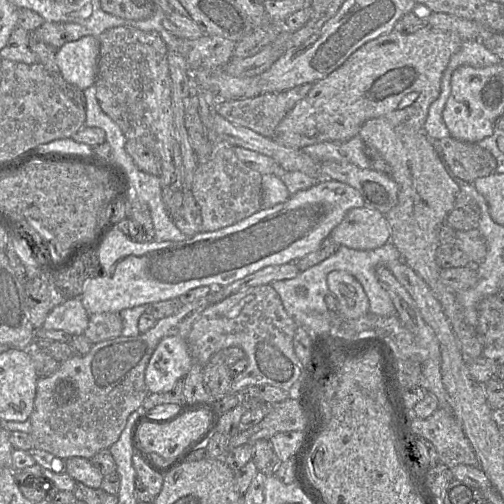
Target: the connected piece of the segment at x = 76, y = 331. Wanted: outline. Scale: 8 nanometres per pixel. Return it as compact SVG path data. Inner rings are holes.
M80 297L66 299L50 311L41 328L61 330L77 336L84 334L89 324L89 316Z

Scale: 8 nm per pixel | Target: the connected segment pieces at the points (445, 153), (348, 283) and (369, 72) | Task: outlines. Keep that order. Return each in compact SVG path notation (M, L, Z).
M452 137L435 141L435 149L452 174L467 183L496 172L494 156L477 143L464 142Z
M333 271L327 276L329 292L339 303L338 314L344 319L356 319L369 313L369 300L362 285L345 271Z
M423 26L413 33L393 30L370 40L341 66L315 82L306 96L279 122L271 138L278 144L297 149L324 141L343 142L358 135L361 125L371 118L384 118L399 129L423 131L428 108L440 94L443 72L462 42L457 34L431 26Z

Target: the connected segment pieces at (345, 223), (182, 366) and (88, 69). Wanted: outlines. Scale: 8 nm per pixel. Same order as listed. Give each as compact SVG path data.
M367 207L349 210L329 237L339 246L355 250L373 250L391 240L385 215Z
M168 336L160 340L145 369L149 393L170 391L189 372L193 360L186 339Z
M91 35L67 42L56 52L64 80L82 91L95 84L99 58L99 39Z

